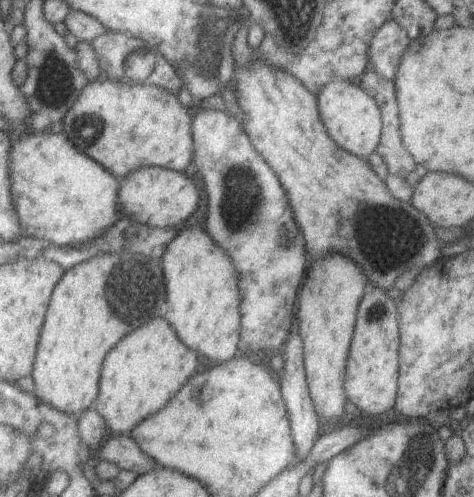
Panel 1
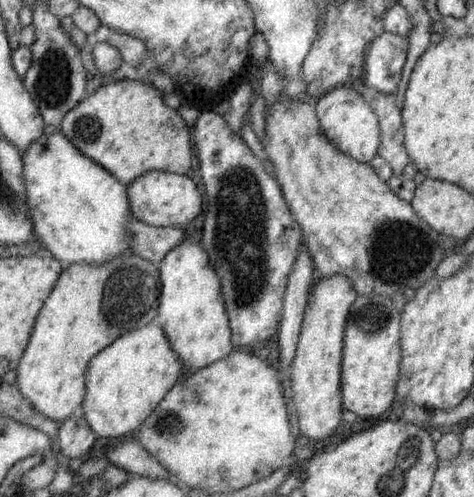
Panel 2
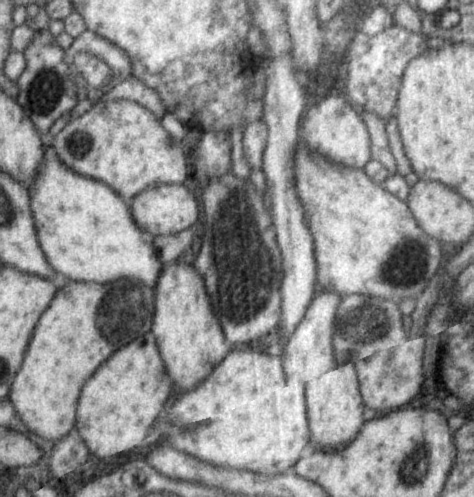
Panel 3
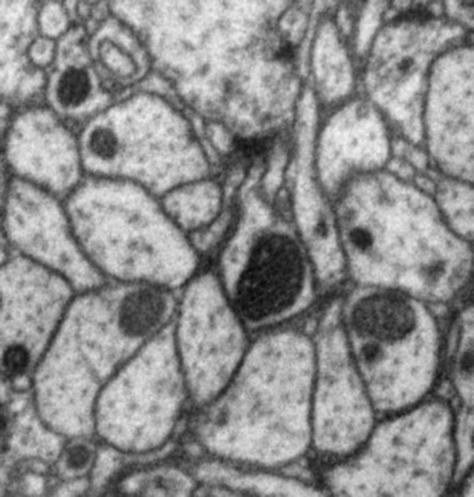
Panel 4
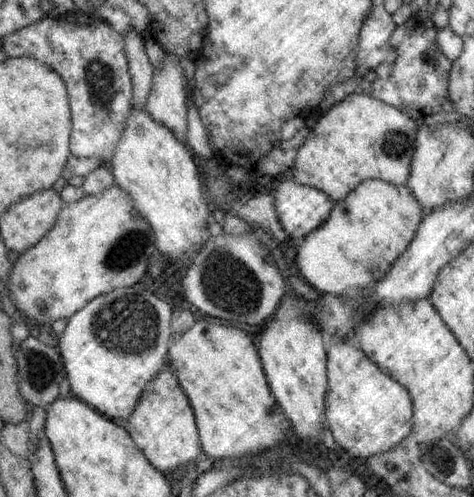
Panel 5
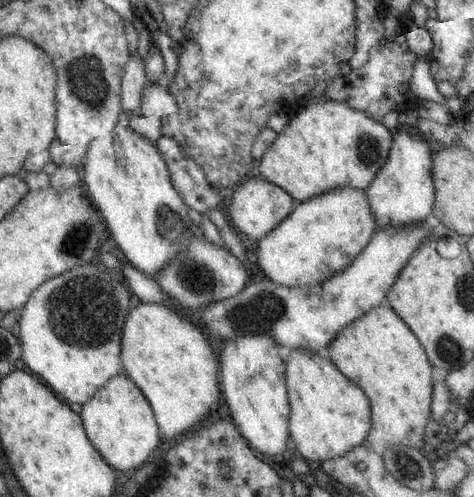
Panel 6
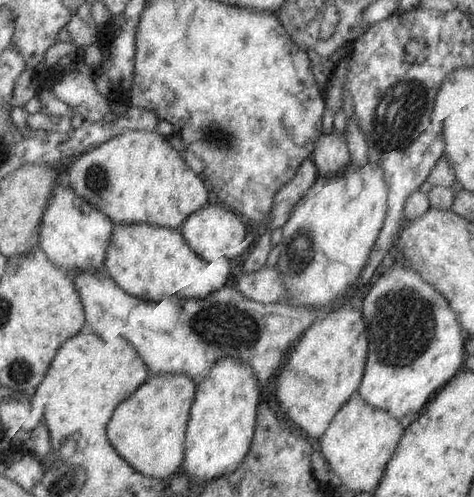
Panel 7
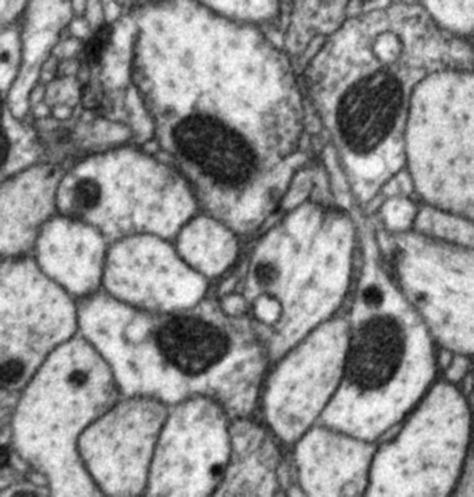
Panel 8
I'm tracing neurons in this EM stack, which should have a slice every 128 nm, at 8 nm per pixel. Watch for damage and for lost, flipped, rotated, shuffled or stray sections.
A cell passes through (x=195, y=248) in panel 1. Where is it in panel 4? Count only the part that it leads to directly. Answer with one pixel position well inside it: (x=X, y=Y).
(x=211, y=340)

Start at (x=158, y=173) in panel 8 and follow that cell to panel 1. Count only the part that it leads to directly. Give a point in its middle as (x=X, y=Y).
(x=124, y=127)

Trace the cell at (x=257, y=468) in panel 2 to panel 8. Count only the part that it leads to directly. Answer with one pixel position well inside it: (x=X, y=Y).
(x=296, y=389)

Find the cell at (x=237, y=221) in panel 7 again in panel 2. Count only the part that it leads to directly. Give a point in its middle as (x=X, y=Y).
(x=158, y=199)

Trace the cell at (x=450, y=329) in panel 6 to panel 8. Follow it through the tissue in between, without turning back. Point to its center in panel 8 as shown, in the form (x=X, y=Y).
(x=25, y=315)

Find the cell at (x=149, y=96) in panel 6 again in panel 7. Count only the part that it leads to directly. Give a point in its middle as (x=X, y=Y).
(x=330, y=155)

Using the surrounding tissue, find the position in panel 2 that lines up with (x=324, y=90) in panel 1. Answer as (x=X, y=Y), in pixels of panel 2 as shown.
(x=324, y=91)

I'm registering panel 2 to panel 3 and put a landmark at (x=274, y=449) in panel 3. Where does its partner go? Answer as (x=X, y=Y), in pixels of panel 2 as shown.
(x=256, y=453)

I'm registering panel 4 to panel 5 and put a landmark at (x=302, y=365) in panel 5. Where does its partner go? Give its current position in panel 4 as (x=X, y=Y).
(x=202, y=368)

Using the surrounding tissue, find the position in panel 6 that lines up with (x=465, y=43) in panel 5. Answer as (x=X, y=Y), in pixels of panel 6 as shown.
(x=438, y=42)

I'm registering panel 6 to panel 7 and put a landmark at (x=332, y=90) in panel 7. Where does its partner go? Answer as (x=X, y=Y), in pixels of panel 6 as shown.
(x=154, y=67)

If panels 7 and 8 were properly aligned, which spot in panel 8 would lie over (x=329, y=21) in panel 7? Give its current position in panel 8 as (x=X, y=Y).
(x=306, y=14)

